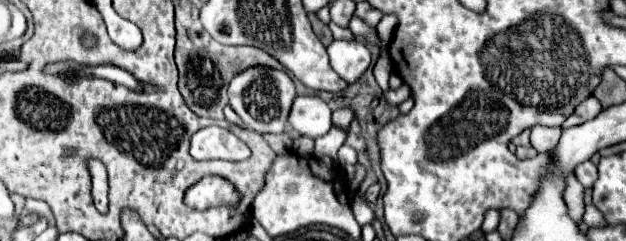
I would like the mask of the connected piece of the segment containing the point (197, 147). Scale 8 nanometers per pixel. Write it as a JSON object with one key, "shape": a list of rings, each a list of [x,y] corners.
{"shape":[[[208,126],[192,136],[190,156],[194,160],[246,160],[250,148],[230,130]]]}

